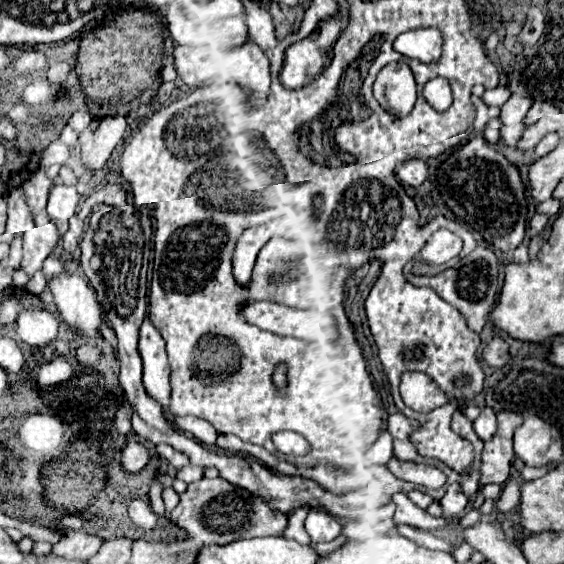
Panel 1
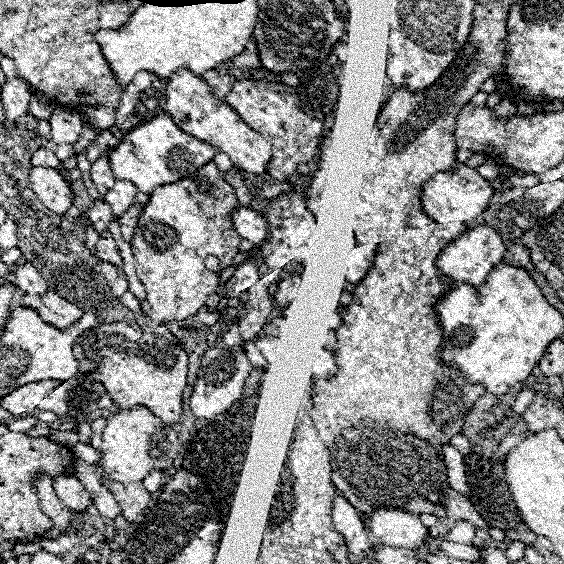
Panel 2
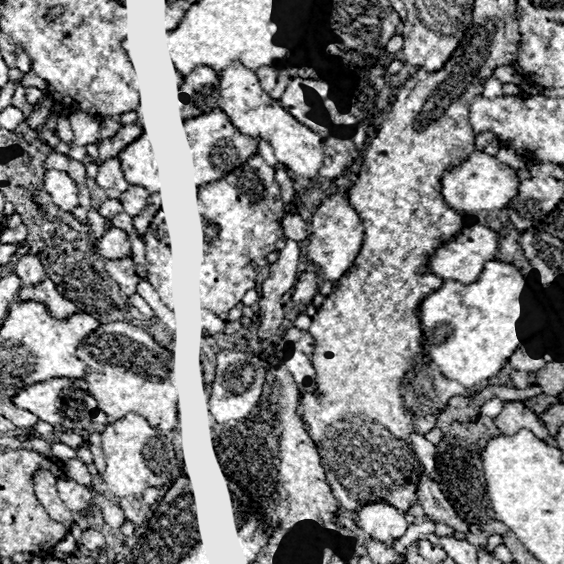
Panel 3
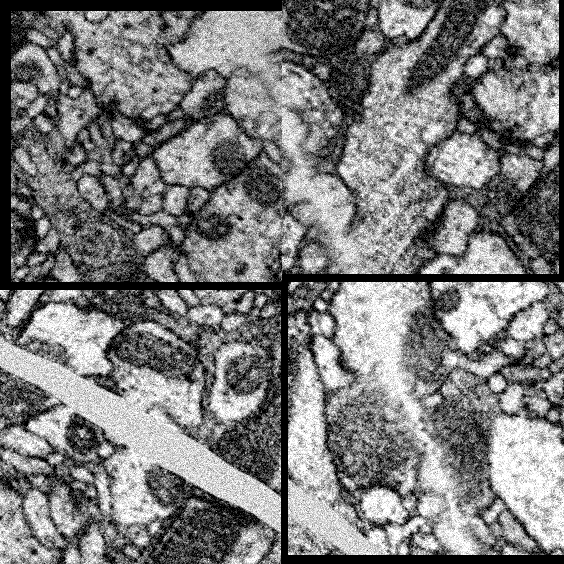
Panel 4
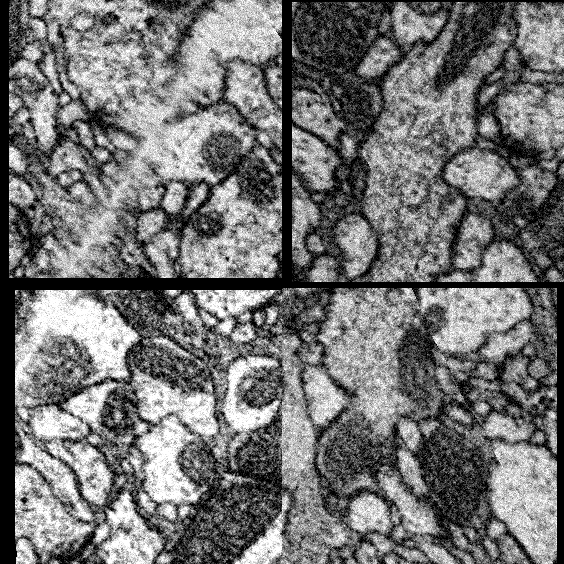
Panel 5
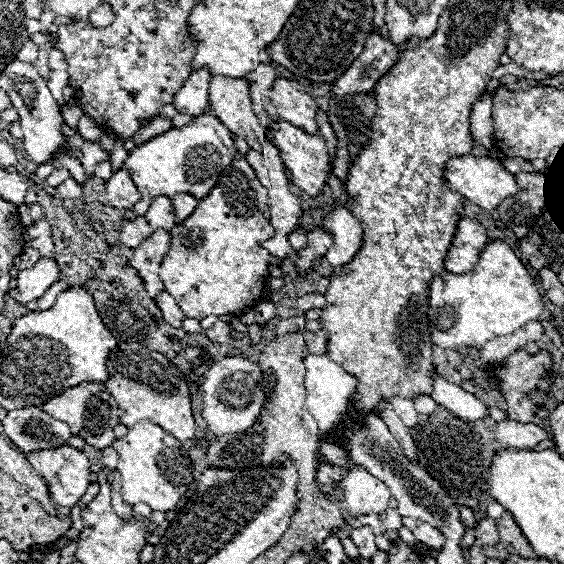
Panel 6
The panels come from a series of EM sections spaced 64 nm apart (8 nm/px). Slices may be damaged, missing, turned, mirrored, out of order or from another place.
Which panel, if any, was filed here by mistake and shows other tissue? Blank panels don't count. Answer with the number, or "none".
1

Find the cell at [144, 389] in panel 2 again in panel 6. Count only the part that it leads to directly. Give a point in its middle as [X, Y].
[148, 386]

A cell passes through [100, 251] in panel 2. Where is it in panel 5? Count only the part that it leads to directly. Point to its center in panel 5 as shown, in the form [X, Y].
[150, 222]

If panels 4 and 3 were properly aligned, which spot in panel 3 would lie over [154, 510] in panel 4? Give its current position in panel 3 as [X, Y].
[149, 482]

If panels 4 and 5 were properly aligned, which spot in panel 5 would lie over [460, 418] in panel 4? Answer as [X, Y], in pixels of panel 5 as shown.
[454, 453]

